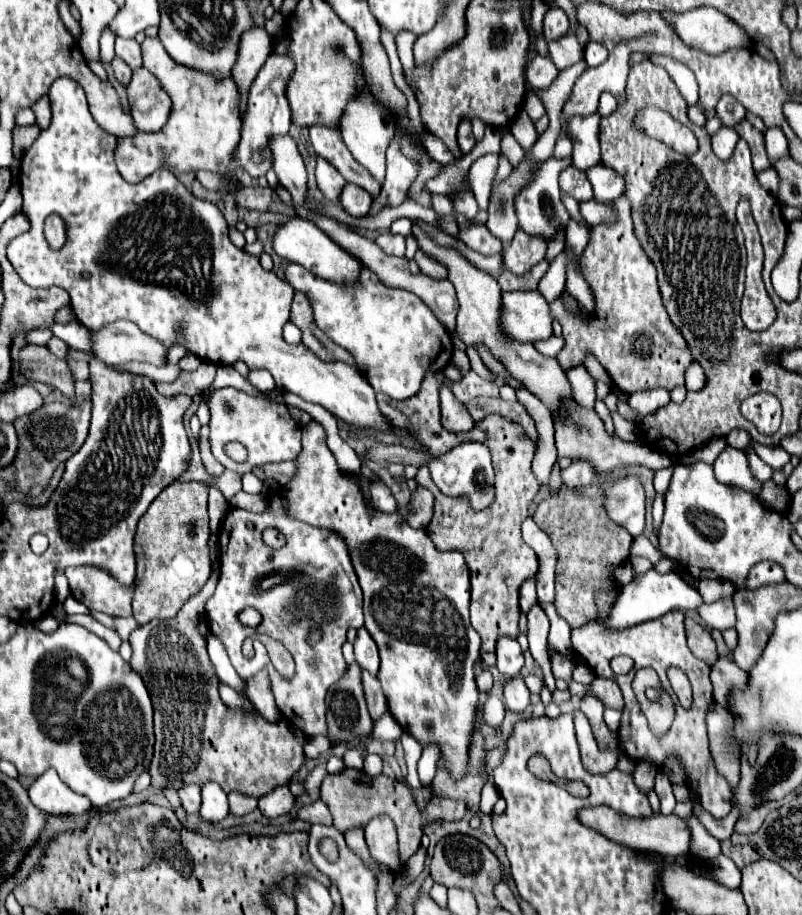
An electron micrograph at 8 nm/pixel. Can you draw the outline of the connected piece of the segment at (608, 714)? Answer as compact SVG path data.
M605 707L603 719L610 730L616 730L621 720L622 712Z

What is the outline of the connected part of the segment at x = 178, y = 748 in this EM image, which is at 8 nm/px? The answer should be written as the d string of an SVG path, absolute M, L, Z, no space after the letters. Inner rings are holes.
M210 534L210 554L212 554L212 578L206 582L204 590L200 594L192 596L180 612L170 618L170 620L152 620L144 626L138 626L130 634L130 644L132 644L132 660L130 666L140 672L150 698L154 706L154 734L156 734L156 744L154 744L154 758L150 764L150 776L152 776L152 788L156 792L162 792L164 788L180 788L182 784L206 784L206 782L216 782L224 792L242 792L254 798L260 798L262 794L268 794L270 790L288 784L290 778L300 770L304 764L304 734L300 730L296 732L290 722L280 720L276 724L266 722L262 716L246 716L240 712L230 710L218 694L220 680L214 672L212 662L208 660L206 652L206 638L198 632L198 618L204 612L204 606L208 598L214 594L216 588L216 578L218 578L218 548L216 548L218 538Z

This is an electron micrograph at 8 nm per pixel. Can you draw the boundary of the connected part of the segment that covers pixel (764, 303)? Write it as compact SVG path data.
M742 200L736 210L738 224L746 238L746 250L748 250L748 266L746 266L746 290L741 300L740 316L744 320L746 328L750 331L763 331L776 320L776 306L772 298L768 296L764 282L762 282L762 262L764 262L764 250L760 244L758 228L750 214L750 204Z

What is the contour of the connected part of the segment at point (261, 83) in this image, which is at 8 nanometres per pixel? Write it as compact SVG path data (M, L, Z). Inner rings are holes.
M272 52L252 82L248 112L242 120L242 140L236 148L236 160L254 178L264 176L272 168L272 154L268 154L268 138L276 134L288 134L288 128L292 124L290 106L286 98L286 84L294 74L294 70L296 64L288 54Z

